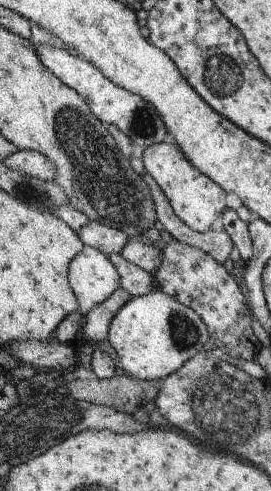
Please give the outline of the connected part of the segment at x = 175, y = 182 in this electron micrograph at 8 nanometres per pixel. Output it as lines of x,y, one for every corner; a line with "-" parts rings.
165,141
147,146
141,153
141,159
147,173
155,179
168,197
177,217
191,229
206,232
225,211
226,191
212,179
203,175
175,144

